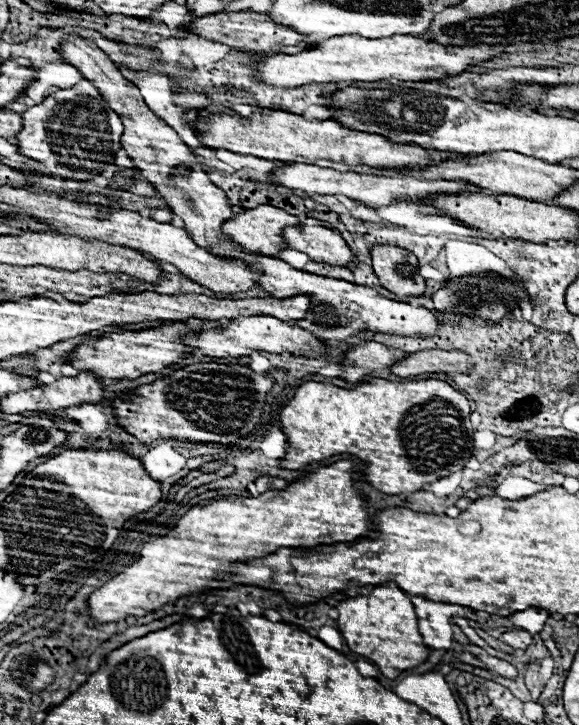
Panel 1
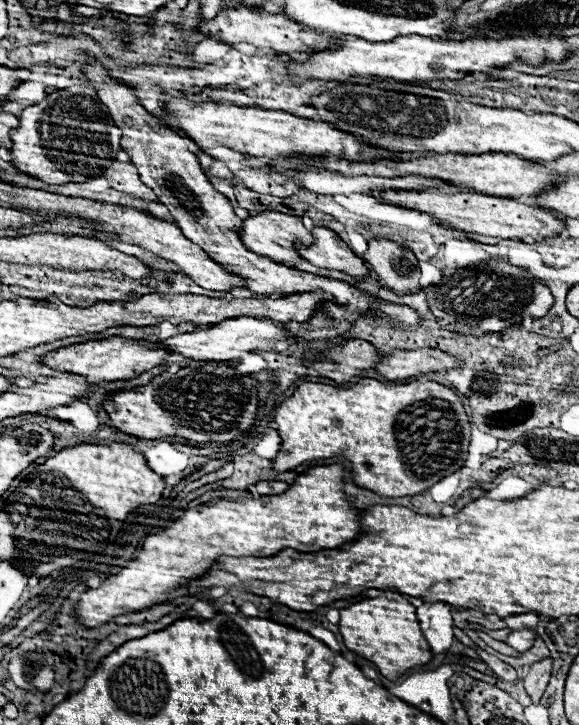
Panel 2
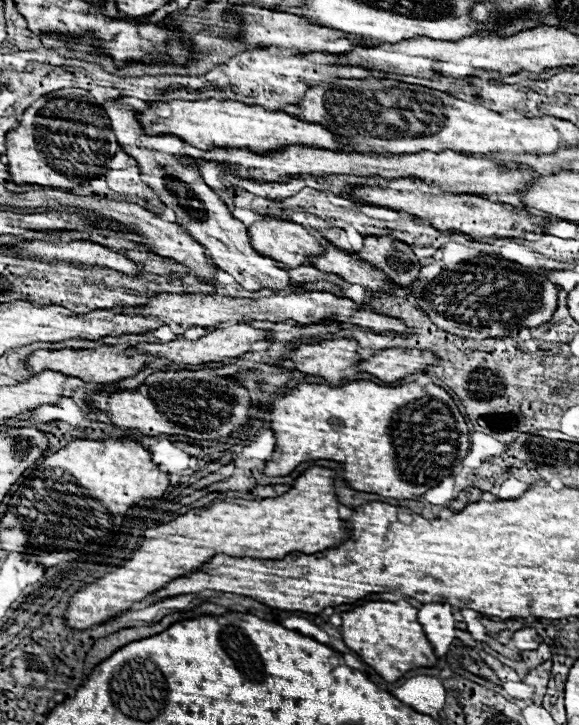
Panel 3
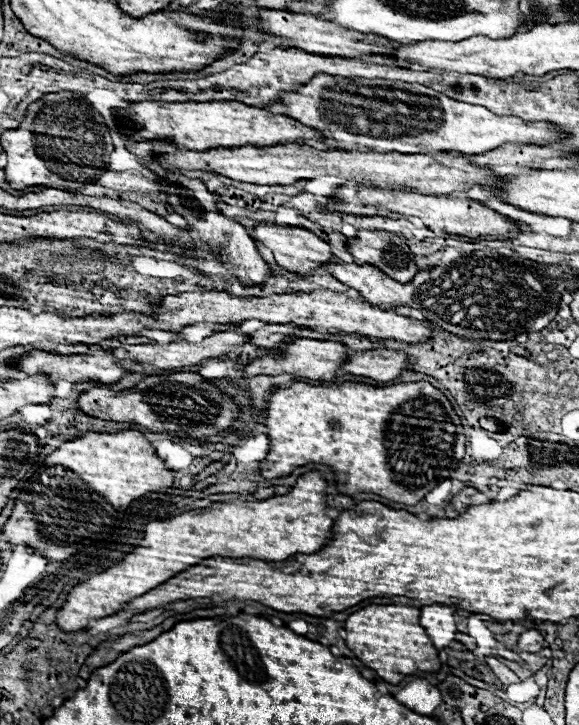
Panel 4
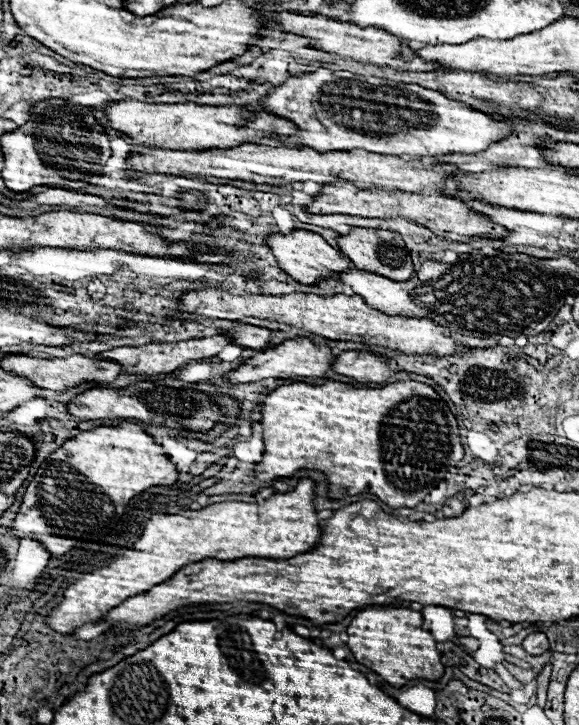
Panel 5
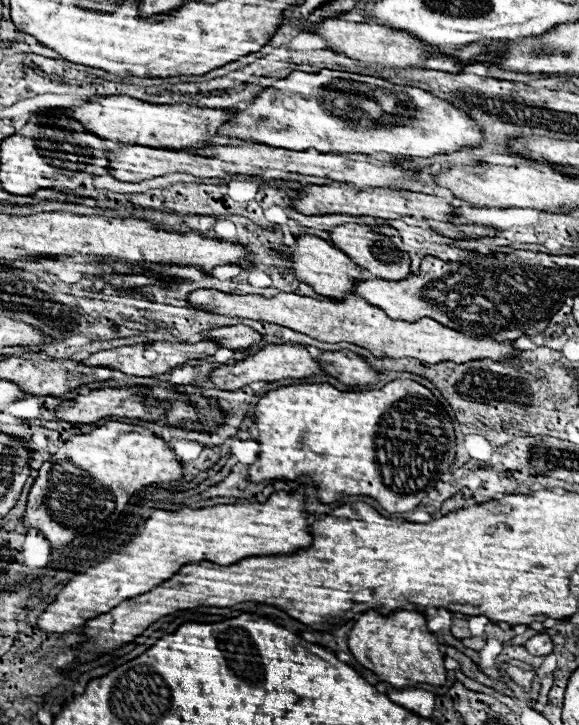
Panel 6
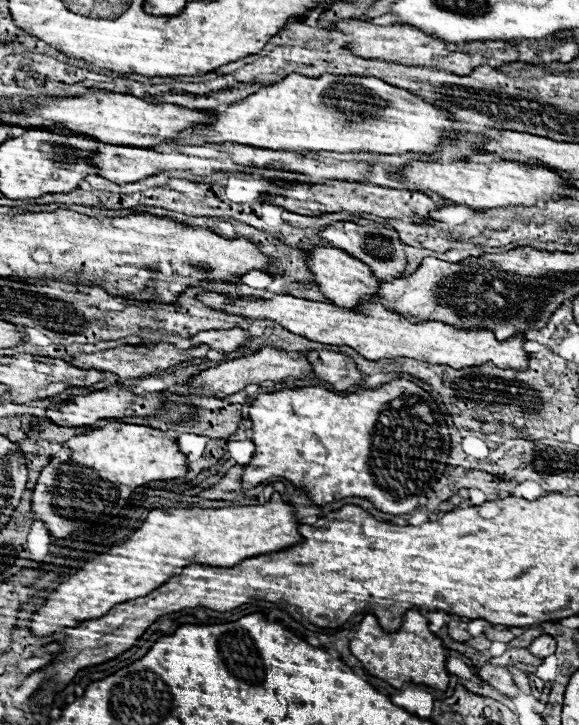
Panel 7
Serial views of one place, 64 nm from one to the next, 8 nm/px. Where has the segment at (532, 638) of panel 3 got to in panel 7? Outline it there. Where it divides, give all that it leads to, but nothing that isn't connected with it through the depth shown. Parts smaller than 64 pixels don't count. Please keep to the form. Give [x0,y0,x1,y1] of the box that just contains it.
[528,636,556,658]

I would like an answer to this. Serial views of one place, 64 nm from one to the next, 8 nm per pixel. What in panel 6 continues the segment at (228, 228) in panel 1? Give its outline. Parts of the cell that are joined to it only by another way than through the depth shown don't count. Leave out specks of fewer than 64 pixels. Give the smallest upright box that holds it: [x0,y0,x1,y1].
[288,236,366,300]

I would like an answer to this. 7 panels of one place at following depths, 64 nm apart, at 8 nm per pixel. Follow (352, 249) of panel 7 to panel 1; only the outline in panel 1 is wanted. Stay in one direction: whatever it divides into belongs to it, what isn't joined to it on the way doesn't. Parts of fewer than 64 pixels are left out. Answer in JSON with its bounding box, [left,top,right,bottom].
[370,244,426,298]

